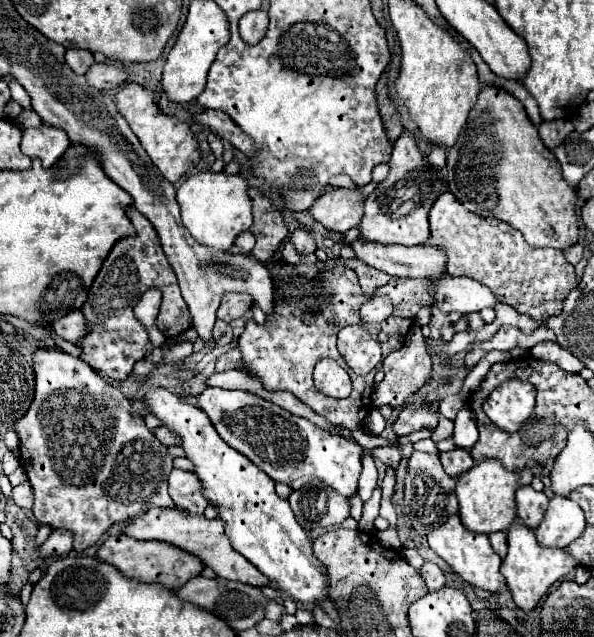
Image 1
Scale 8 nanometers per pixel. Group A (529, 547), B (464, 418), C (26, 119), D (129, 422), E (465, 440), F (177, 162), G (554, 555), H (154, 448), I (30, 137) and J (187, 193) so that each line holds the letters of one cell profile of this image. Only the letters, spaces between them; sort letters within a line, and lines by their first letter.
A G
B E
C
D H
F
I
J

